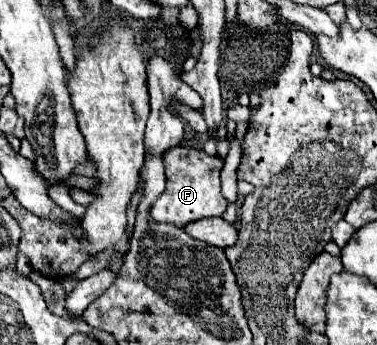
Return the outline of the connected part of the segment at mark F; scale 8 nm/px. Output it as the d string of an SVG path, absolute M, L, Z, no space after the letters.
M172 147L164 151L164 167L166 167L166 189L164 193L152 203L150 219L156 223L170 223L176 227L186 227L192 221L202 217L222 215L226 209L226 199L220 193L220 171L222 161L212 157L196 147Z

